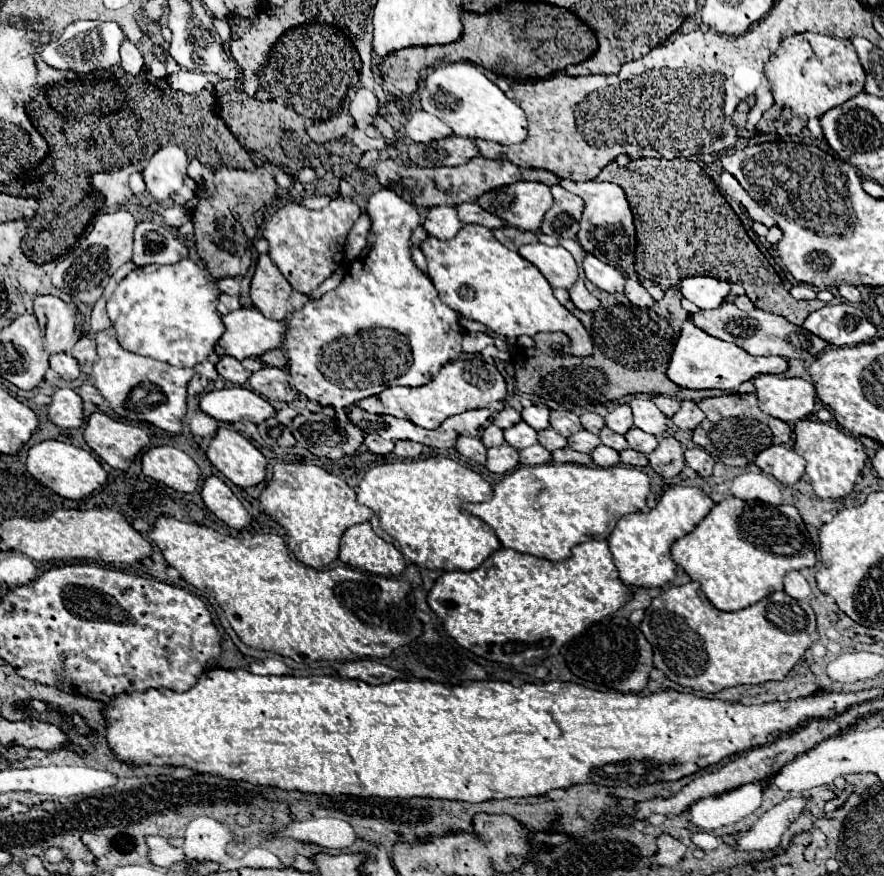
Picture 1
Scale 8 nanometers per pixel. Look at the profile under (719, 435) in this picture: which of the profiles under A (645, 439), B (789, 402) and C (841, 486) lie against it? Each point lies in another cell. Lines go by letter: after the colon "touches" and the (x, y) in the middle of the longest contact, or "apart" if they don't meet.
A: apart
B: touches (769, 414)
C: touches (792, 434)

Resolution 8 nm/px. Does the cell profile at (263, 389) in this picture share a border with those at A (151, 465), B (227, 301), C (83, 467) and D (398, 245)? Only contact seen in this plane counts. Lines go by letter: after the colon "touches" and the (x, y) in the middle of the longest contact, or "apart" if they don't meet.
A: apart
B: apart
C: apart
D: touches (289, 383)

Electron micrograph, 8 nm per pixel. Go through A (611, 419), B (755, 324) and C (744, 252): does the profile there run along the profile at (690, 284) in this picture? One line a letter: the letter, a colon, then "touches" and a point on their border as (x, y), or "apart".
A: apart
B: touches (716, 307)
C: touches (703, 275)

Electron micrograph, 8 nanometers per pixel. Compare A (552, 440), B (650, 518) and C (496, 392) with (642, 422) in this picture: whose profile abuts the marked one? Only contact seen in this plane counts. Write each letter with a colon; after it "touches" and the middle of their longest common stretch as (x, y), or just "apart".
A: apart
B: apart
C: apart

